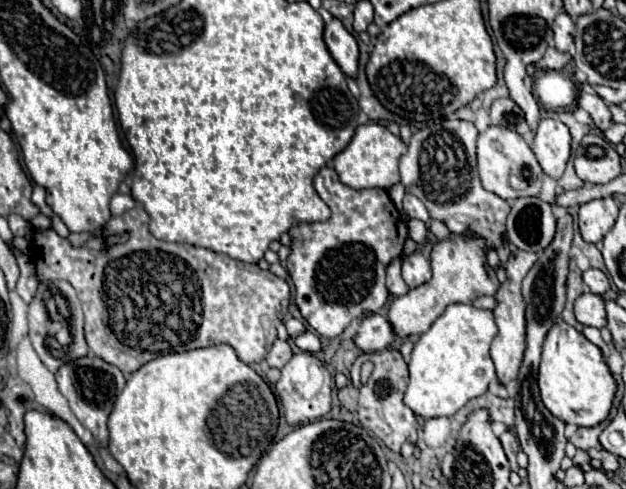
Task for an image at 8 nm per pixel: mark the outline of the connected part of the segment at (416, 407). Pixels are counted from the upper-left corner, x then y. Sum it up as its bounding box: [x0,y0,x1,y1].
[404,303,498,417]

